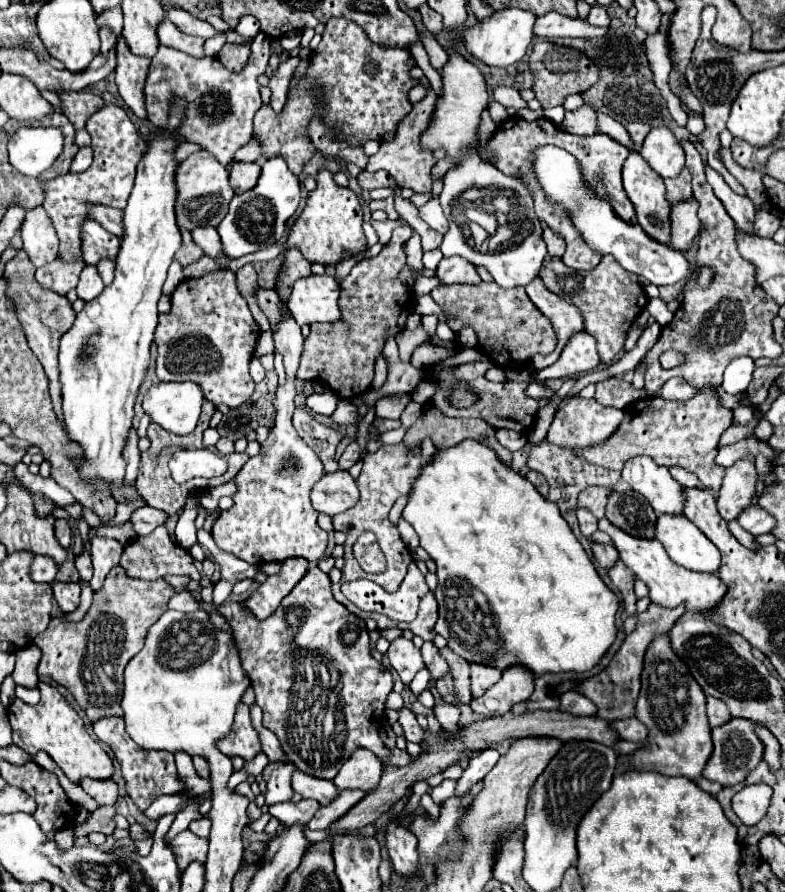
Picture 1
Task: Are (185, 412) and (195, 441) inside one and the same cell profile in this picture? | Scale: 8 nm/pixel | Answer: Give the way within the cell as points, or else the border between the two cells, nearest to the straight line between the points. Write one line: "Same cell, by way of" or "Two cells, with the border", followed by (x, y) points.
Two cells, with the border (152, 422), (175, 435), (187, 436), (195, 430), (205, 401)

